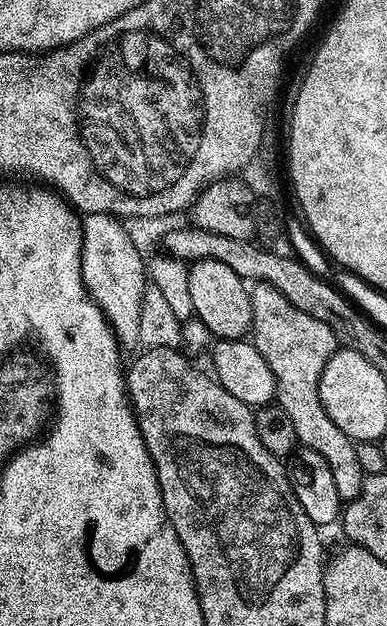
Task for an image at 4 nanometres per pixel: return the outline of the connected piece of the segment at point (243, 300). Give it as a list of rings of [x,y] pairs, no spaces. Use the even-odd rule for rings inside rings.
[[[217,259],[190,262],[189,292],[193,298],[193,311],[197,321],[212,333],[212,338],[238,341],[250,334],[253,311],[249,285],[237,275],[237,271],[225,267],[225,263],[217,263]]]

